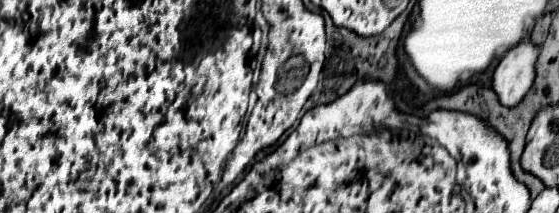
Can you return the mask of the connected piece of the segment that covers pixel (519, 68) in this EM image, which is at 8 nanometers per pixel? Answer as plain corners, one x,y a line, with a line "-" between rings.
527,39
525,43
519,43
507,51
499,61
493,73
493,89
497,89
497,95
505,107
515,107
531,89
537,73
539,53
541,47

